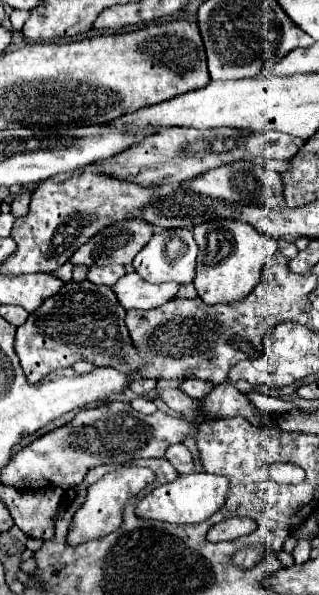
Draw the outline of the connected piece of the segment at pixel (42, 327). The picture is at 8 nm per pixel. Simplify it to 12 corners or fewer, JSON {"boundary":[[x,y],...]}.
{"boundary":[[68,281],[16,331],[26,379],[82,359],[134,377],[110,287]]}

